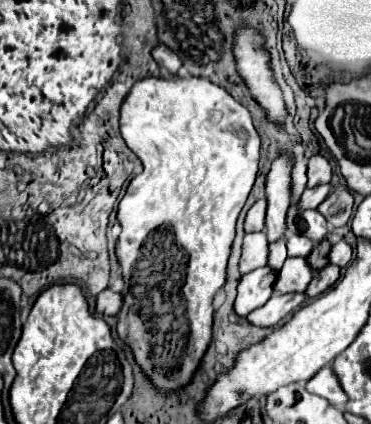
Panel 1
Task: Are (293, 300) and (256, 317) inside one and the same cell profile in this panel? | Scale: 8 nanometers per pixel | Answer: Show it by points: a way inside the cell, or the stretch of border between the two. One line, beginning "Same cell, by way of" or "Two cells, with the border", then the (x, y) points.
Same cell, by way of (279, 310)

